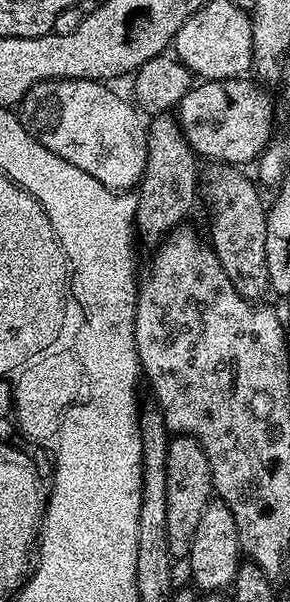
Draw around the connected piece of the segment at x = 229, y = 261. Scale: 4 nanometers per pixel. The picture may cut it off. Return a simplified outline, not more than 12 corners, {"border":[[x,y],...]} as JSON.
{"border":[[238,167],[204,173],[215,255],[247,301],[268,293],[267,202]]}

